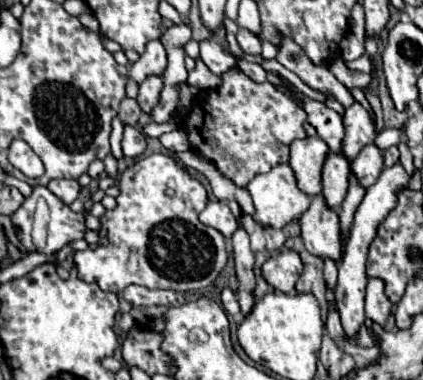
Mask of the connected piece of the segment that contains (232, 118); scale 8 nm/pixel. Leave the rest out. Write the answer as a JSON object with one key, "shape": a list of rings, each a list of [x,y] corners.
{"shape":[[[237,67],[225,71],[221,85],[203,91],[199,101],[201,105],[193,105],[181,121],[181,129],[187,133],[191,149],[211,161],[237,187],[245,187],[255,175],[287,163],[291,141],[307,137],[303,107],[269,81],[257,83]]]}

